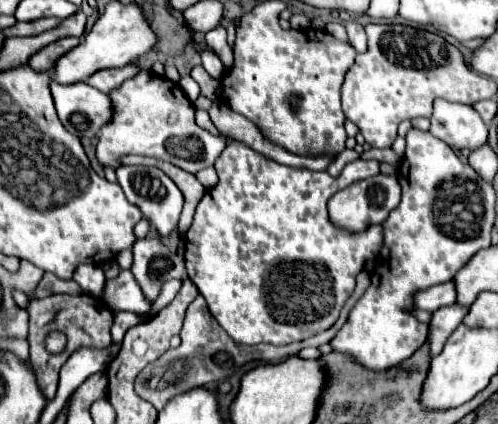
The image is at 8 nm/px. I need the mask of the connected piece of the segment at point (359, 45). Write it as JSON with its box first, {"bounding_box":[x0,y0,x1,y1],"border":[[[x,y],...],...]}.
{"bounding_box":[344,23,368,53],"border":[[[344,23],[346,25],[346,31],[348,31],[348,39],[350,39],[350,45],[358,51],[358,53],[364,53],[368,49],[366,45],[366,33],[364,33],[364,27],[358,25],[358,23]]]}

